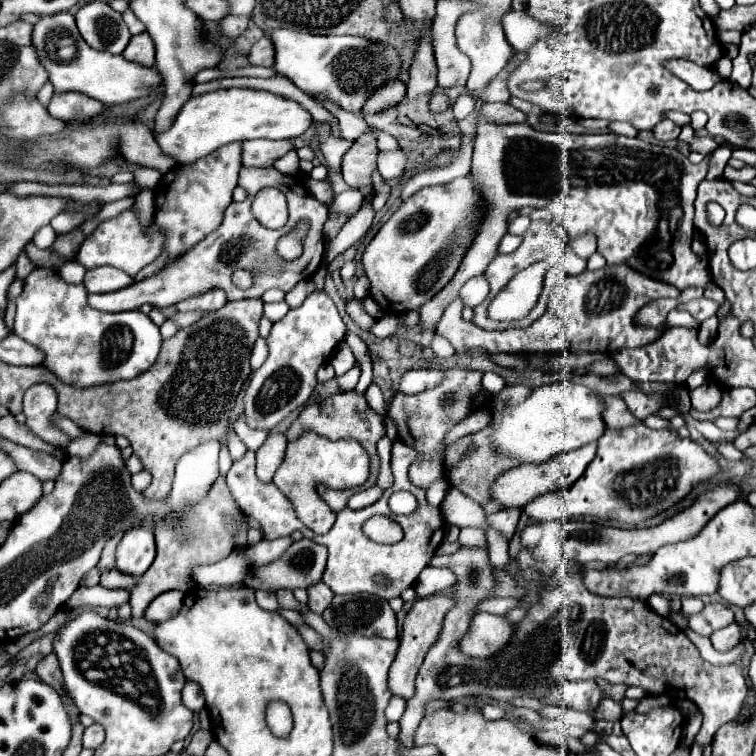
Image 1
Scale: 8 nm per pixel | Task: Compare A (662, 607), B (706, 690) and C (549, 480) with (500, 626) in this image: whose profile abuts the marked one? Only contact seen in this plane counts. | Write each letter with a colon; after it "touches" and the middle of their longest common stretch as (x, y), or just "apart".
A: apart
B: touches (486, 657)
C: apart

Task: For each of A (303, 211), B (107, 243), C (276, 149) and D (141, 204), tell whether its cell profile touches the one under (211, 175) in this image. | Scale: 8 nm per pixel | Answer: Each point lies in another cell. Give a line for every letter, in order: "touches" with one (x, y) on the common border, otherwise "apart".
A: touches (205, 236)
B: touches (162, 230)
C: touches (241, 154)
D: touches (155, 203)

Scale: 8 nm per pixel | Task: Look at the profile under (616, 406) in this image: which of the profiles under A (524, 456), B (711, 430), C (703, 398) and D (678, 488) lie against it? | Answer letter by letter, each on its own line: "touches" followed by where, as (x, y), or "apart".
A: touches (602, 412)
B: apart
C: apart
D: touches (624, 427)

